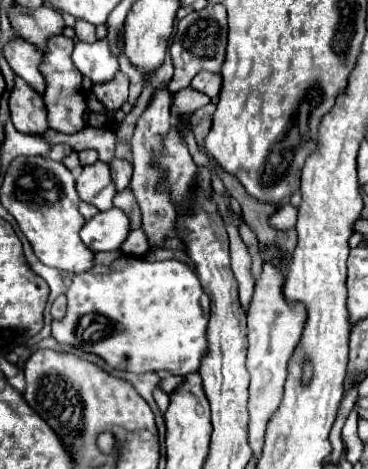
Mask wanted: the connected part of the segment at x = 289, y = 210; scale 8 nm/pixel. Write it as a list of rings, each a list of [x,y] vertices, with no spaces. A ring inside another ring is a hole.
[[[285,203],[277,209],[277,213],[269,217],[269,225],[273,225],[273,229],[291,229],[295,227],[295,219],[297,219],[297,209],[291,203]]]

